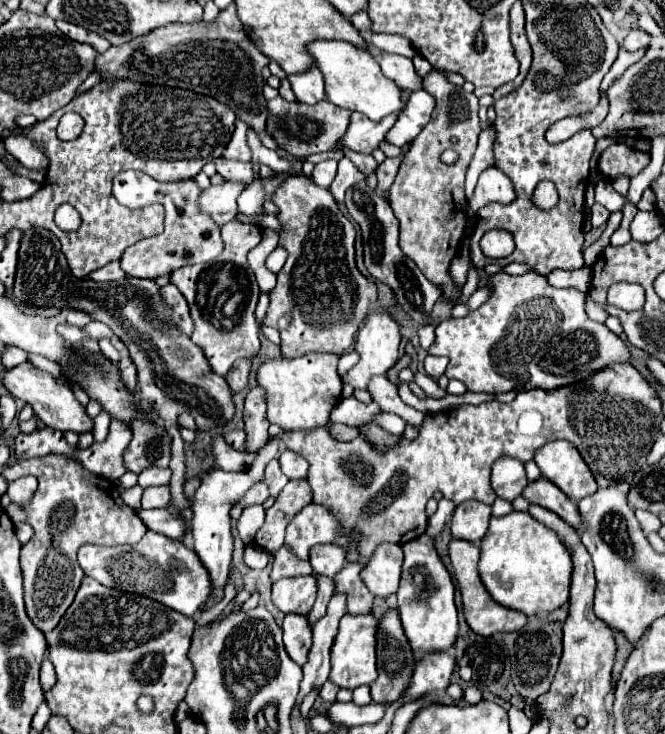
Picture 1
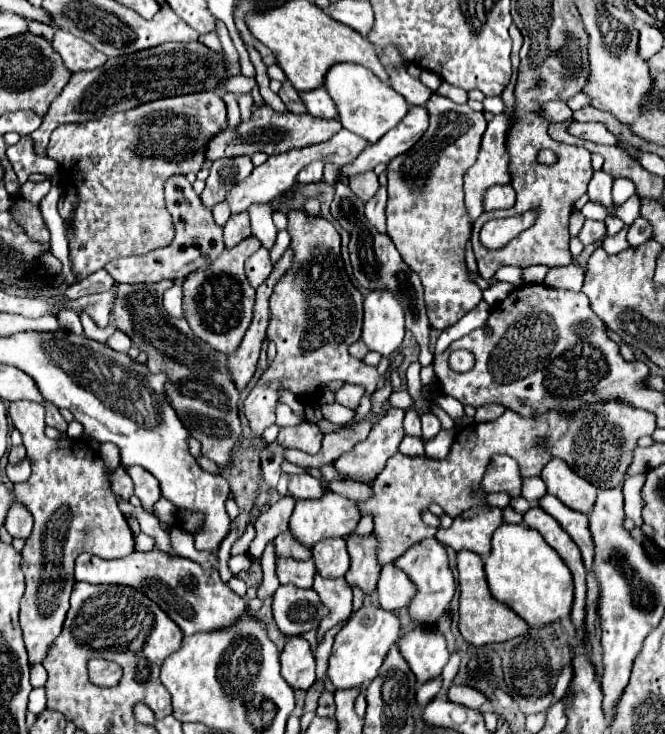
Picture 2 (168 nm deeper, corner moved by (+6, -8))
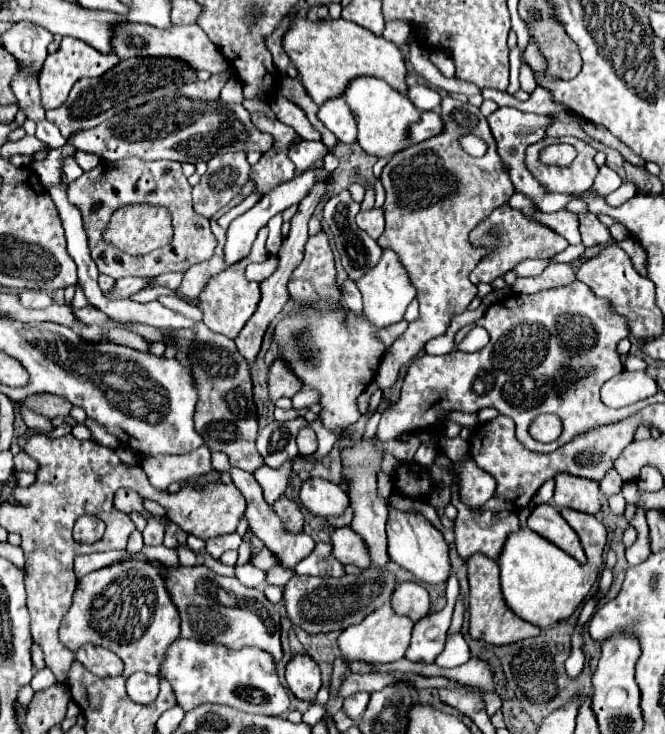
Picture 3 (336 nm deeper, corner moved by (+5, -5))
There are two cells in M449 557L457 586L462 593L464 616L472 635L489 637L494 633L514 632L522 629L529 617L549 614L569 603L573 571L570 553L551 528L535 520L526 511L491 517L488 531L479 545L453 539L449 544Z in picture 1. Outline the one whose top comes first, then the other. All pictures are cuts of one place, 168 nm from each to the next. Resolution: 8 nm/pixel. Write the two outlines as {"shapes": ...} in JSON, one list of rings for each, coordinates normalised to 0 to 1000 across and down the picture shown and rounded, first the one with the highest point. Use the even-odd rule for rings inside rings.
{"shapes":[[[[771,696],[761,703],[738,704],[734,723],[720,740],[720,745],[722,787],[737,813],[753,826],[779,831],[795,842],[805,838],[821,838],[847,824],[854,824],[862,778],[857,753],[829,719],[805,708],[794,698]]],[[[681,734],[675,741],[675,759],[687,789],[687,798],[695,808],[698,839],[707,853],[707,864],[735,868],[743,862],[765,862],[785,857],[794,847],[794,841],[779,831],[753,826],[750,820],[744,820],[728,800],[719,778],[722,755],[720,743],[702,738],[702,736]]]]}

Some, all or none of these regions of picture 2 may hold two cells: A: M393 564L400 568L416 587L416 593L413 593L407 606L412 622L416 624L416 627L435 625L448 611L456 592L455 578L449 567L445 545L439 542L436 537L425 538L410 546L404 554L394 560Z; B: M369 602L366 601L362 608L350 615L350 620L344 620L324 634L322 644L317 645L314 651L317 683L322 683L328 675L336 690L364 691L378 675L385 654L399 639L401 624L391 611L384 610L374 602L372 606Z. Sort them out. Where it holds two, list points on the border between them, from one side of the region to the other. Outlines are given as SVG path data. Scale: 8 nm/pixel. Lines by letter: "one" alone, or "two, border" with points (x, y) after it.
A: one
B: two, border (348, 620), (333, 638), (326, 668), (327, 674)

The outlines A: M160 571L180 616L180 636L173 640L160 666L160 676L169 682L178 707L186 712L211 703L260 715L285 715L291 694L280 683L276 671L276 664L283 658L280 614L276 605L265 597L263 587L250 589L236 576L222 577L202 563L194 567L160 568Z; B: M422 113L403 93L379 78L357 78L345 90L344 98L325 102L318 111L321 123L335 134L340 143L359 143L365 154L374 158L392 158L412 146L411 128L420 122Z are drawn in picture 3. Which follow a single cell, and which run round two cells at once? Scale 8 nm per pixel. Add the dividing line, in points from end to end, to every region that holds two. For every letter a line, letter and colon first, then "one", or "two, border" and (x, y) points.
A: two, border (179, 636), (222, 645), (228, 649), (254, 646), (265, 650), (276, 663)
B: two, border (344, 98), (356, 123), (356, 142)

